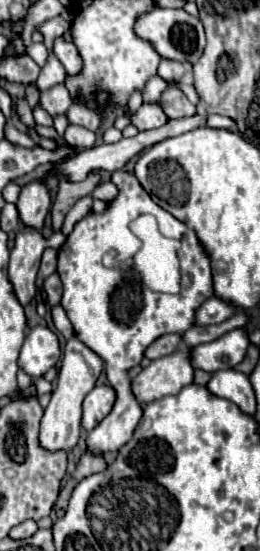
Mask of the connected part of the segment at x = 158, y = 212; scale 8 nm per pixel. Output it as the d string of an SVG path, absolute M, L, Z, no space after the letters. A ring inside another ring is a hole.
M116 171L112 175L112 183L116 183L120 191L118 197L108 203L104 213L88 213L82 221L78 221L74 231L58 249L58 275L62 279L64 290L60 304L74 325L76 337L94 353L98 353L106 363L108 381L116 391L116 403L112 411L88 433L88 449L92 449L94 453L116 451L126 445L132 439L138 421L142 419L142 405L132 393L128 371L142 361L146 347L166 333L188 331L196 323L196 311L200 309L200 305L214 295L210 255L206 253L206 247L200 243L196 233L182 221L172 217L168 211L158 207L148 197L148 193L140 189L140 183L132 173ZM144 213L152 213L156 219L170 219L170 233L174 235L174 239L182 241L182 281L178 295L146 291L140 283L132 283L130 277L120 275L118 271L108 273L102 265L102 257L108 251L114 251L118 263L132 259L140 251L142 241L130 231L128 225Z

